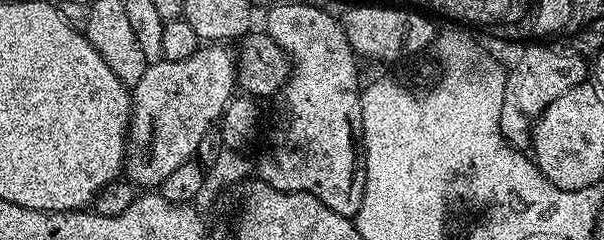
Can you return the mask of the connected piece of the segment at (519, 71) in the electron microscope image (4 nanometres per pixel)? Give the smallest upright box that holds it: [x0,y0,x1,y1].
[500,42,588,150]

